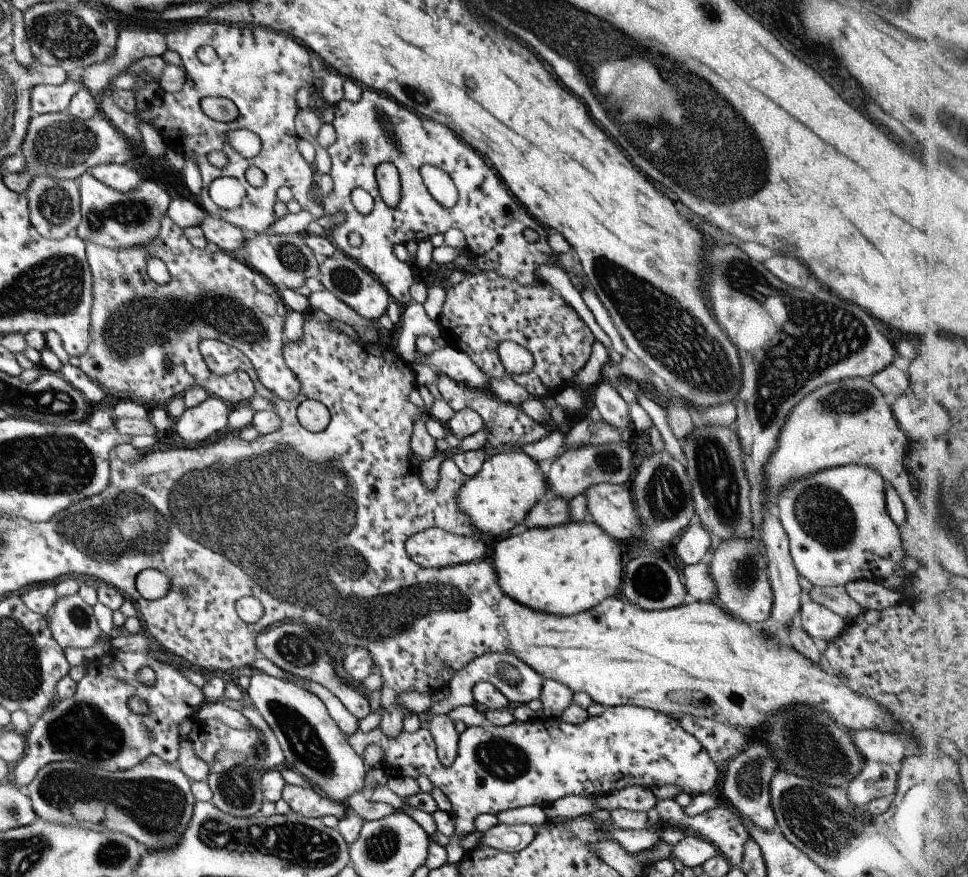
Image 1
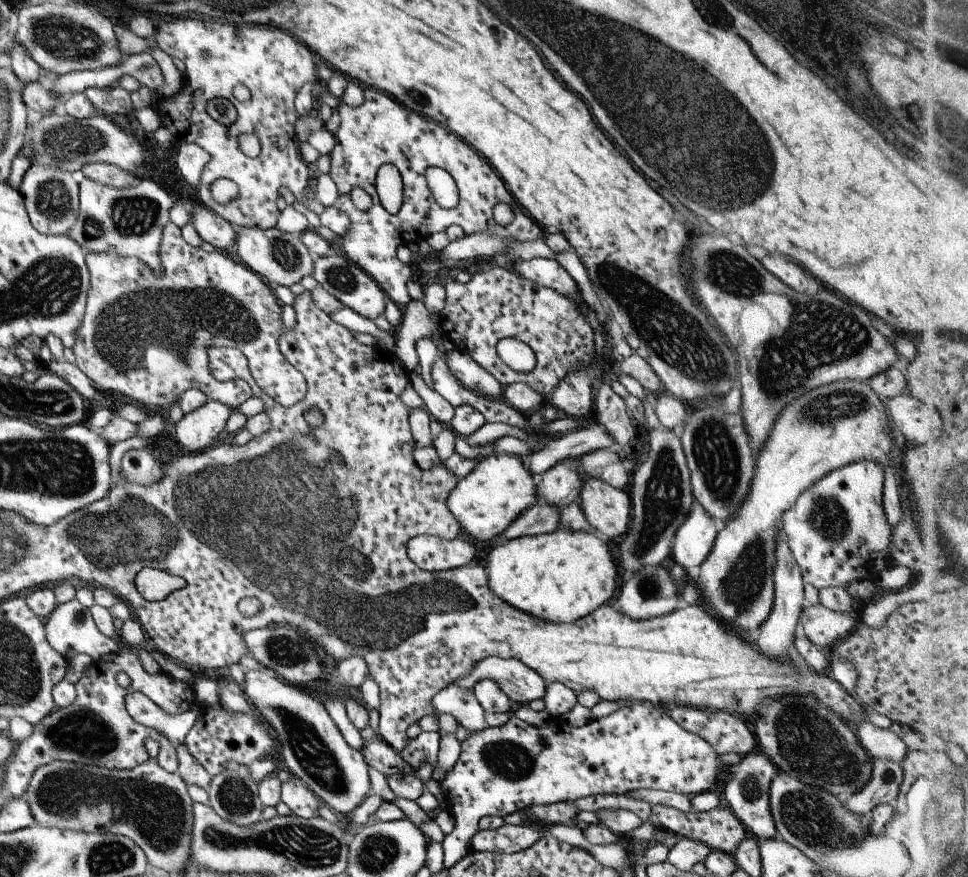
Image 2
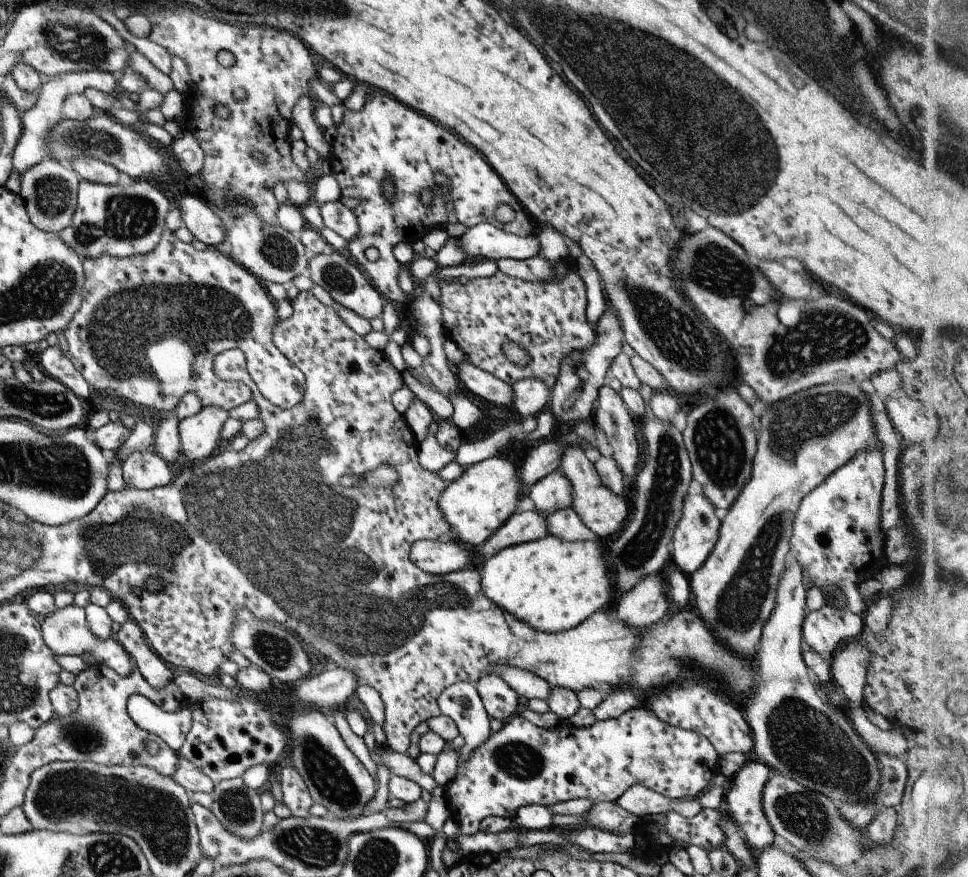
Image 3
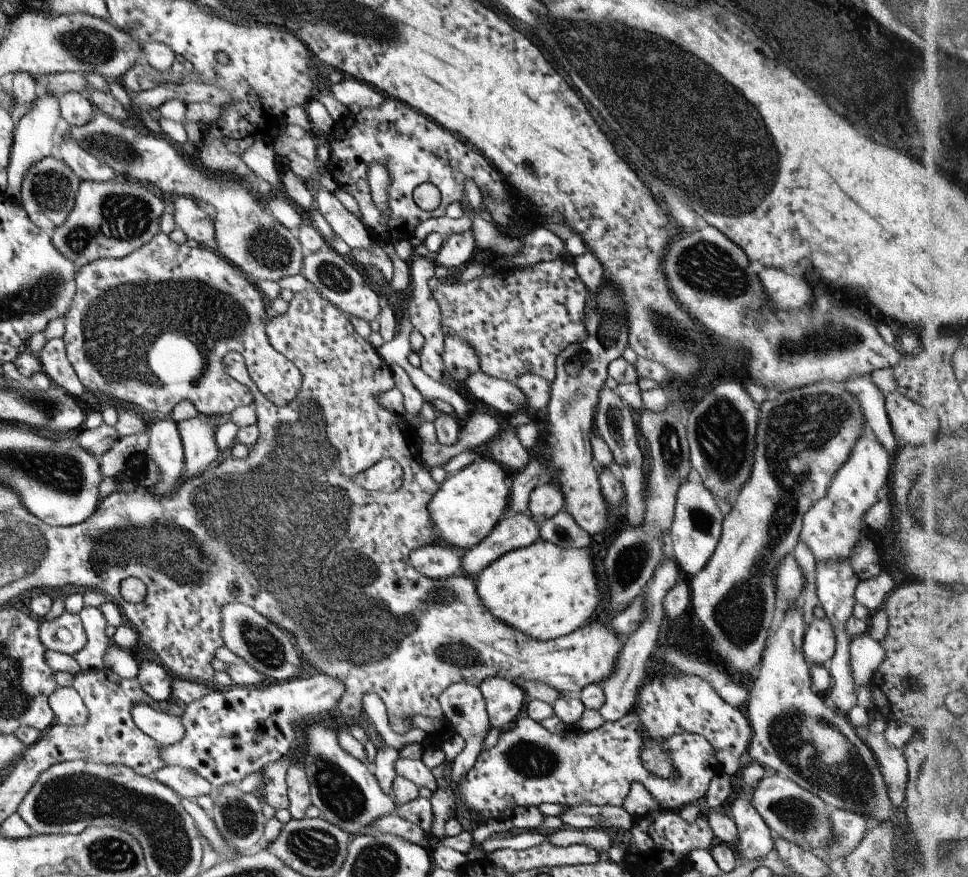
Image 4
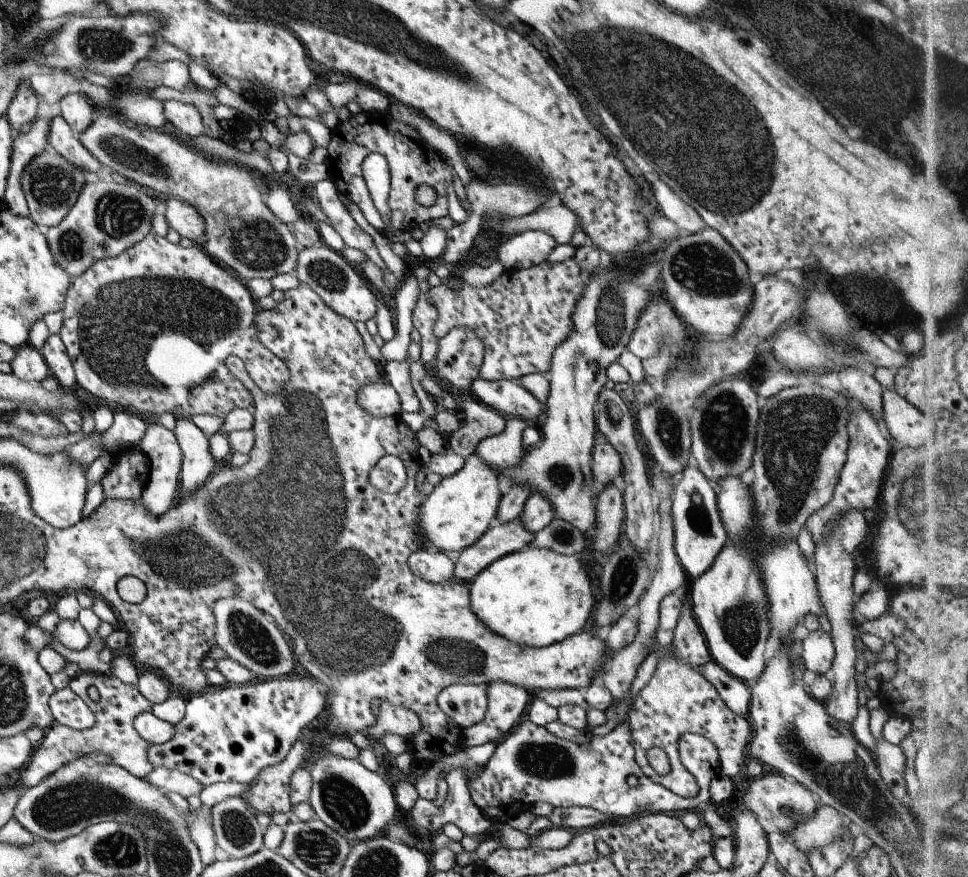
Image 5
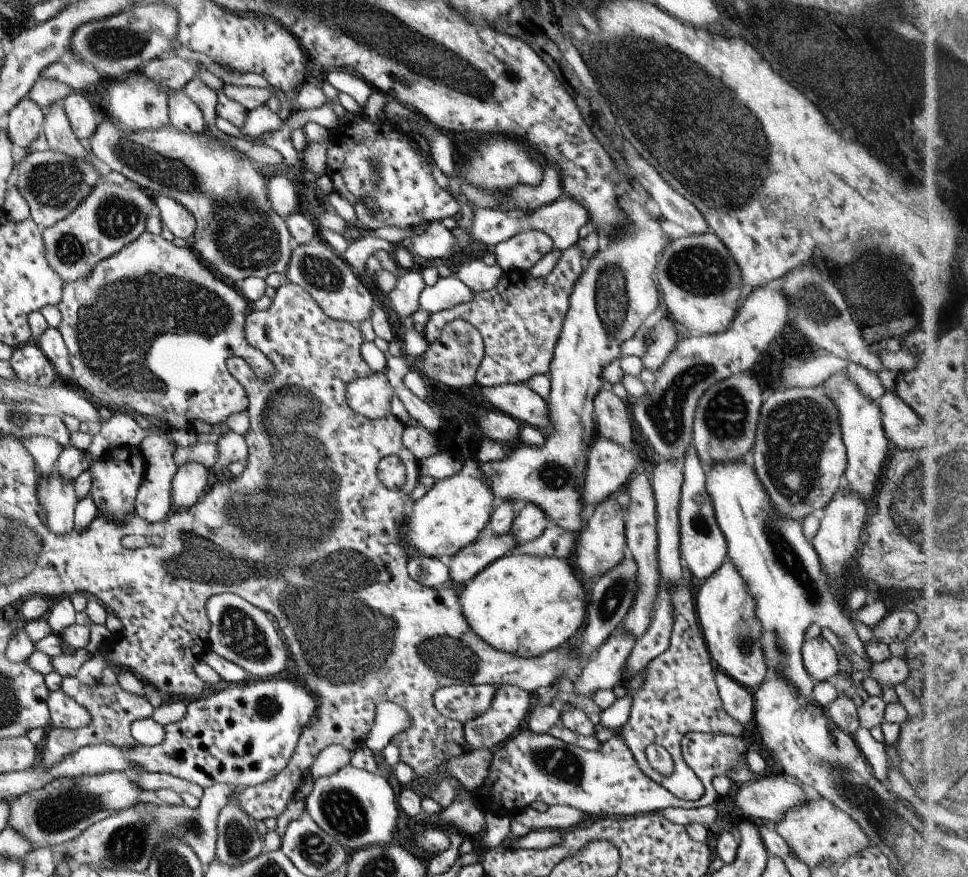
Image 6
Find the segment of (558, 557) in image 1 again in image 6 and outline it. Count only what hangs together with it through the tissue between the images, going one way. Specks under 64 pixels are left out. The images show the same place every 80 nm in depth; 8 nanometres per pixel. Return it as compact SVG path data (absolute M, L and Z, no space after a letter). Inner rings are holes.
M503 555L458 587L463 616L474 634L494 649L531 658L556 649L583 628L585 592L565 559Z

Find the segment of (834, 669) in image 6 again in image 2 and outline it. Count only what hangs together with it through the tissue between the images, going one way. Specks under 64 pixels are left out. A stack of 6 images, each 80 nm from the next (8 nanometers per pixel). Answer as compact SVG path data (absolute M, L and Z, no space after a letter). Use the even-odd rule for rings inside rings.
M806 603L801 609L798 620L801 621L803 634L807 637L807 640L811 644L817 644L817 646L821 647L822 651L827 653L833 647L833 644L842 638L846 638L846 635L854 629L856 617L857 614L833 612L819 603L811 606L808 606L808 603Z

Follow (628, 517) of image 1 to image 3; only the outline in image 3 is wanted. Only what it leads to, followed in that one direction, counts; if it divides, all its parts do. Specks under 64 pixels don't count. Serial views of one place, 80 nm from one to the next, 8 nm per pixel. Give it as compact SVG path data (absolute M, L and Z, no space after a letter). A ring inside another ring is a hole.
M576 442L566 444L558 470L567 477L572 486L571 508L580 516L582 523L599 538L620 532L627 516L627 503L621 495L603 486L594 464L587 460Z

